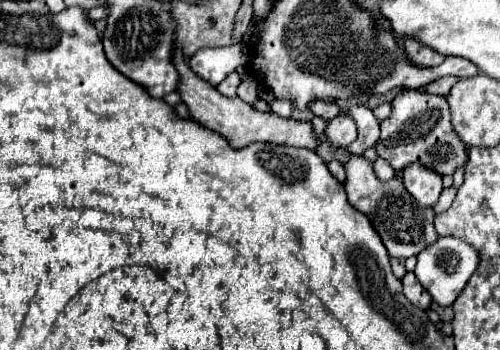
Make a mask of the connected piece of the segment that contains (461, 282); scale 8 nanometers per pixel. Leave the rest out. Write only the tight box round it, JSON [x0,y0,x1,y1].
[415,236,481,306]

